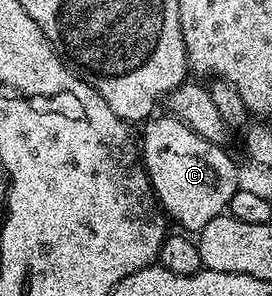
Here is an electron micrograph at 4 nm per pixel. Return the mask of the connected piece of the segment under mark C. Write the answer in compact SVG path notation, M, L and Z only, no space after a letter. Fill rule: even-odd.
M157 115L144 122L145 134L139 137L141 160L166 218L178 221L182 230L199 231L228 210L231 195L239 187L237 169L225 145L203 139L203 135L184 125L178 117L164 116Z

